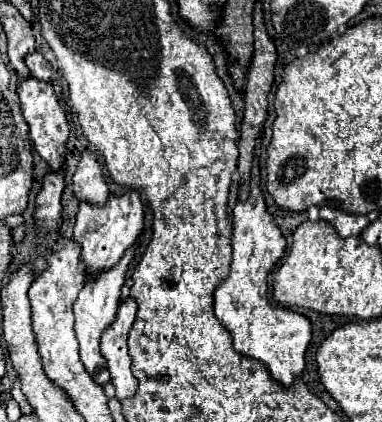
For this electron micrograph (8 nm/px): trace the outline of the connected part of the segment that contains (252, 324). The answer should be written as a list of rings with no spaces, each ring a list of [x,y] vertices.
[[[250,190],[248,200],[238,202],[232,210],[232,264],[228,278],[214,292],[214,314],[230,332],[238,354],[262,362],[276,382],[292,386],[306,366],[304,354],[312,340],[312,324],[294,310],[274,306],[268,298],[266,280],[282,258],[284,248],[286,240],[266,212],[262,190]]]

